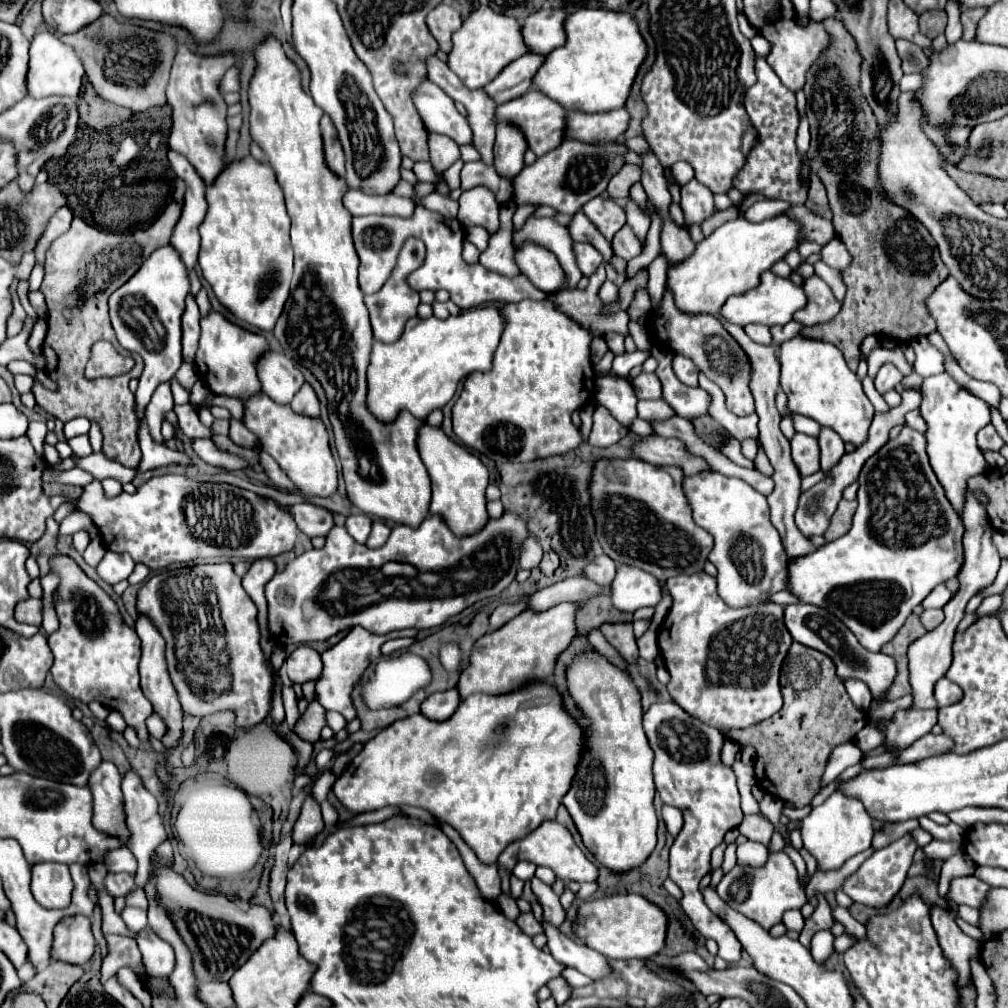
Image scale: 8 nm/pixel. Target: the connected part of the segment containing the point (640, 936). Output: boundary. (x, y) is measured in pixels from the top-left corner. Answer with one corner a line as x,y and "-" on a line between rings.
613,894
613,896
601,896
595,900
585,900
577,908
577,916
573,920
573,934
585,942
585,946
597,950
599,954
613,958
613,960
647,960
653,954
657,954
663,948
667,932
667,916
651,902
647,902
639,894

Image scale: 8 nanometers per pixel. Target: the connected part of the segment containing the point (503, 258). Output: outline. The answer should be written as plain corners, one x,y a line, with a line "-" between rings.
507,202
499,210
499,230
491,234
489,246
485,252
481,252
479,262
501,276
513,278
517,276
517,266
513,260
513,224
511,218
515,214
515,204

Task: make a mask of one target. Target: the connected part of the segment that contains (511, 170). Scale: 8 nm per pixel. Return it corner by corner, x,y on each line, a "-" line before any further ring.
499,124
493,150
497,174
503,178
515,178
515,174
519,174
519,170
523,168
523,154
527,150
523,134
511,124

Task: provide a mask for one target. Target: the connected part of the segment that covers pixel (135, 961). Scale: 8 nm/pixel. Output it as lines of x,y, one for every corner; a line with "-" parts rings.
105,934
105,938
109,944
109,954
101,966
101,982
105,984
122,967
128,967
141,979
145,966
142,955
139,954
137,942
129,936
121,936
121,934

